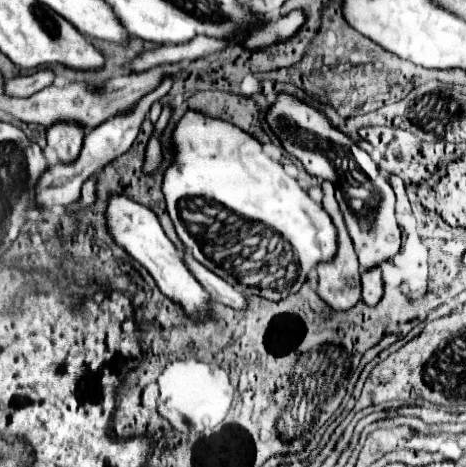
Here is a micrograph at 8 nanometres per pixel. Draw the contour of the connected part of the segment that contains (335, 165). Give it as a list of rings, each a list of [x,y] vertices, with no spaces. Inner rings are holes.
[[[288,94],[276,96],[268,112],[268,122],[288,154],[298,158],[310,174],[336,184],[340,210],[360,260],[360,272],[390,260],[400,250],[400,226],[394,214],[396,194],[390,182],[380,176],[380,170],[370,154],[358,148],[346,134],[332,128],[322,112]]]

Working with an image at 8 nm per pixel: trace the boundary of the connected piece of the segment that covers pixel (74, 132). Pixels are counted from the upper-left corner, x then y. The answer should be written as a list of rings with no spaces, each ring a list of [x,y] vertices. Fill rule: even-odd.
[[[56,122],[48,128],[48,146],[54,148],[60,164],[70,164],[78,160],[82,150],[84,130],[82,126],[74,126],[74,122]]]

